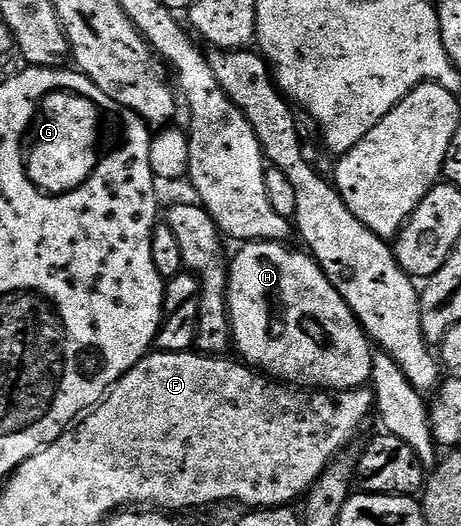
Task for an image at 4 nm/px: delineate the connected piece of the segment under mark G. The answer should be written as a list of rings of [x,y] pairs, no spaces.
[[[60,85],[45,89],[41,96],[33,100],[32,112],[29,113],[23,135],[18,140],[18,155],[25,162],[27,178],[36,188],[48,190],[53,194],[84,187],[87,180],[96,176],[96,172],[99,171],[103,155],[101,139],[105,136],[105,120],[107,120],[107,114],[102,102],[94,99],[94,95],[86,95],[83,89]]]

